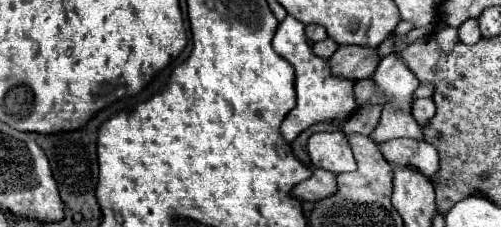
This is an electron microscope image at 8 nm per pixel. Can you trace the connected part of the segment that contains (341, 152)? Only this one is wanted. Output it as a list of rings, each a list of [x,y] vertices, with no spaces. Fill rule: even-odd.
[[[343,131],[313,133],[307,141],[307,151],[315,167],[333,173],[355,171],[355,159],[349,147],[349,139]]]

